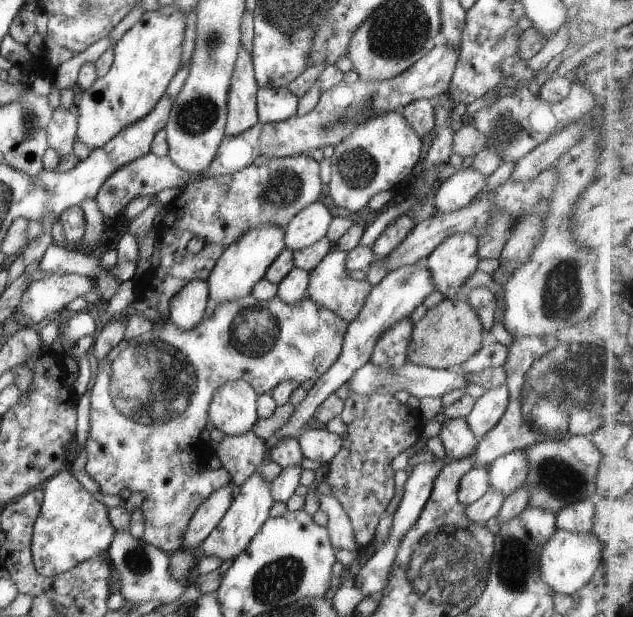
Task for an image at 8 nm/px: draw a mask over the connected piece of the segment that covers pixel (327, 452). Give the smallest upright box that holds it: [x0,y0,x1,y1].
[297,429,341,464]

